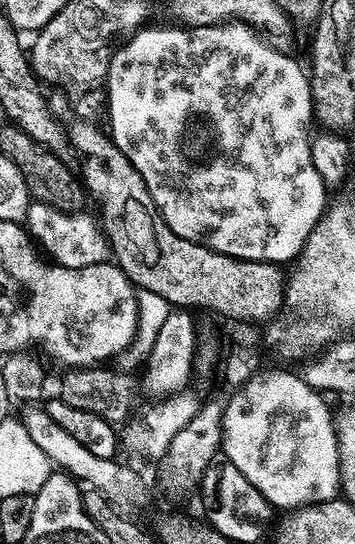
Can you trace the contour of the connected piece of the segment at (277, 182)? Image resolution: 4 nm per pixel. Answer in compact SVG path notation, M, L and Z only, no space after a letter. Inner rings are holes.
M237 22L186 28L180 28L175 24L170 25L155 26L152 30L147 30L148 28L136 29L135 33L116 49L111 58L105 83L107 118L111 121L111 130L109 129L111 141L126 156L129 164L133 164L133 168L137 168L137 172L141 172L141 180L145 180L145 184L149 188L149 196L153 196L165 224L169 224L169 228L173 228L173 232L177 232L177 236L207 246L211 250L216 250L218 254L224 254L230 258L253 260L254 262L274 262L276 264L294 263L298 259L299 253L303 251L304 244L309 240L309 232L313 232L313 228L323 217L325 207L328 205L328 203L326 204L327 195L329 195L327 186L324 185L313 164L313 156L311 155L312 135L307 135L307 129L313 126L311 84L308 71L304 67L302 70L294 62L294 57L291 54L283 54L279 50L274 50L251 27ZM199 124L209 124L207 144L209 144L209 148L213 148L213 152L215 152L215 140L219 140L219 136L221 136L223 148L225 146L229 148L229 144L239 144L239 140L241 140L241 144L247 144L247 158L249 158L247 164L251 164L251 170L257 168L257 176L247 176L247 190L239 192L241 182L235 182L237 186L235 186L233 192L217 192L217 184L211 184L211 192L209 192L209 178L203 176L203 166L195 166L197 156L201 154L201 140L197 138L197 134L199 134L197 130L201 130Z

